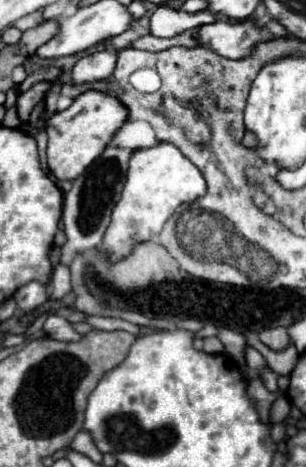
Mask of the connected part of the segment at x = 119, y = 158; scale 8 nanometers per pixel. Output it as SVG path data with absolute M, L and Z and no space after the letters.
M109 146L77 180L73 180L73 186L63 200L63 226L67 234L67 242L61 248L63 264L71 264L77 252L87 252L103 242L103 234L111 222L113 206L119 202L121 190L125 186L131 154L133 154L131 148Z

